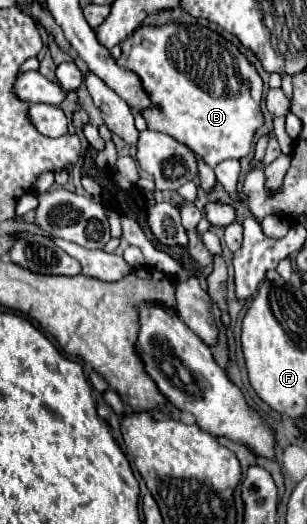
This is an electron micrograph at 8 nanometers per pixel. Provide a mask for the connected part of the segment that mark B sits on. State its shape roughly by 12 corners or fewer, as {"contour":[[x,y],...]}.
{"contour":[[202,25],[142,27],[118,65],[148,129],[210,167],[250,155],[262,79]]}

